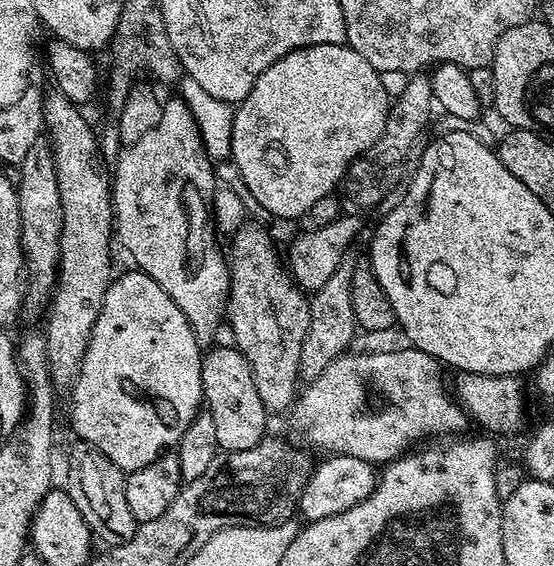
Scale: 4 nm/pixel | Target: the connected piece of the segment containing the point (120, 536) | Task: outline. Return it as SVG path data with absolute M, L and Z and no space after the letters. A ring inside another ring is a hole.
M77 442L69 452L69 469L65 472L69 479L69 497L77 501L83 518L89 523L90 532L109 548L131 542L138 525L135 514L131 514L131 509L127 507L126 475L123 469L115 466L115 462L111 462L111 458L107 458L107 454L103 454L95 446Z

